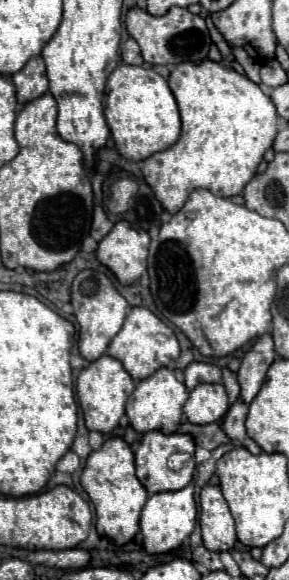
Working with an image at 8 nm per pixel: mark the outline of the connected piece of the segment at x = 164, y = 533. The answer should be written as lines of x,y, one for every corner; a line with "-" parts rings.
188,484
186,488
178,492
160,492
152,494
148,502
144,504
142,516
140,516
140,530
144,536
144,550
152,556
164,554
170,550
176,550
184,538
188,538
196,524
196,502
194,502
194,484

